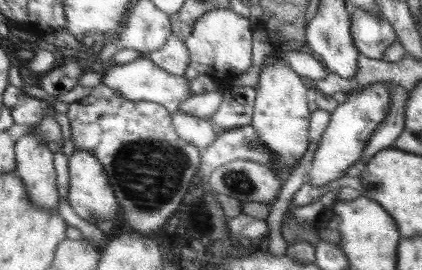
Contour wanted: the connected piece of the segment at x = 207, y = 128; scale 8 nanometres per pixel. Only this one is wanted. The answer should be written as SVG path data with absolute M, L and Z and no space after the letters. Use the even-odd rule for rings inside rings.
M171 109L171 119L180 137L195 144L197 148L207 148L219 131L208 118L199 118L180 110Z

